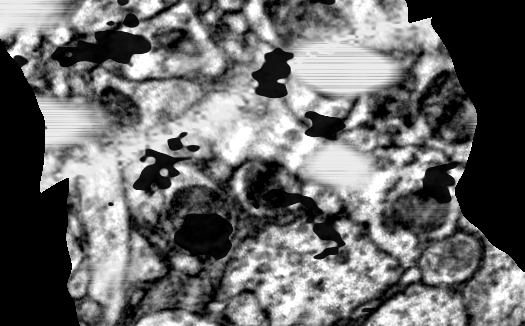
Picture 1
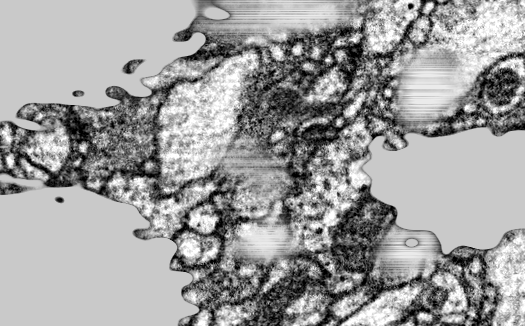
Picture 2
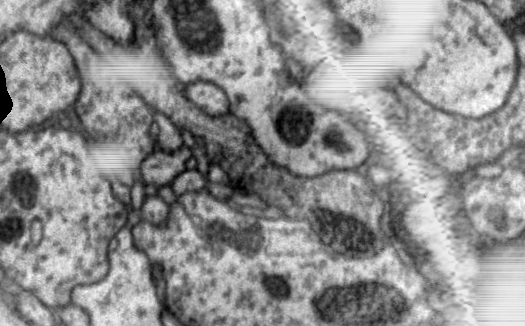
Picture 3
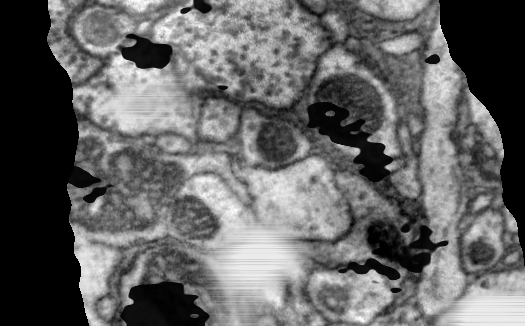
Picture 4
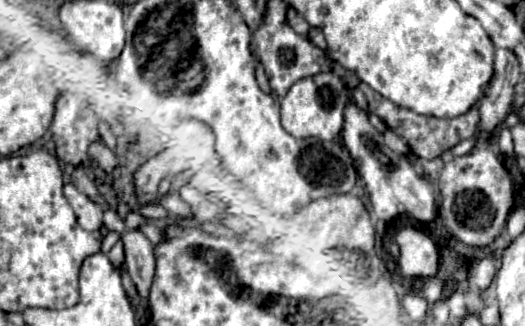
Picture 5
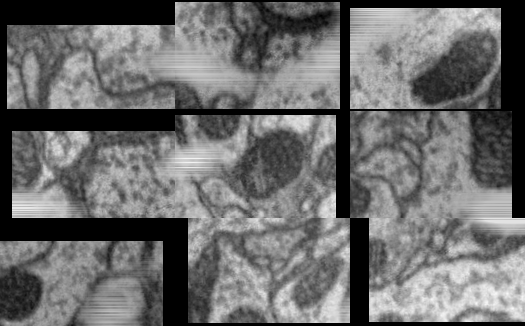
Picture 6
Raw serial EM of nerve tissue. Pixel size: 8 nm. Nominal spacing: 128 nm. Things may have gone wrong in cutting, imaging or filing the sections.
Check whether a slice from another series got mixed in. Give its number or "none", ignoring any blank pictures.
2

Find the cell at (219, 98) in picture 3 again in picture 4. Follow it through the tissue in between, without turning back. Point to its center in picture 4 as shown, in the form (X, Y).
(220, 117)

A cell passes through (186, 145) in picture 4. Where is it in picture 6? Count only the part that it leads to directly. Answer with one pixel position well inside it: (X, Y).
(392, 164)

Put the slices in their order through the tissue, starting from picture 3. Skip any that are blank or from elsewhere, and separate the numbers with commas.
3, 5, 6, 1, 4

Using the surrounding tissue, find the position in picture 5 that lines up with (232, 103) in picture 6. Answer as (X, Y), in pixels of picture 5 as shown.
(96, 219)

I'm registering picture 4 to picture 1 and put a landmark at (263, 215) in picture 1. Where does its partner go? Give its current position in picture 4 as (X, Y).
(284, 96)

